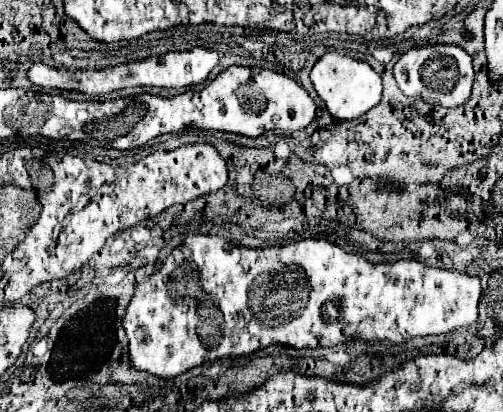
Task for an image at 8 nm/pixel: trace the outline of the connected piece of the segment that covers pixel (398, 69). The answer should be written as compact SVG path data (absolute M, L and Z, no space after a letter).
M439 43L439 45L419 47L419 49L411 49L403 53L393 67L393 77L399 89L409 97L423 99L427 103L441 105L441 107L459 107L471 95L473 65L465 49Z

